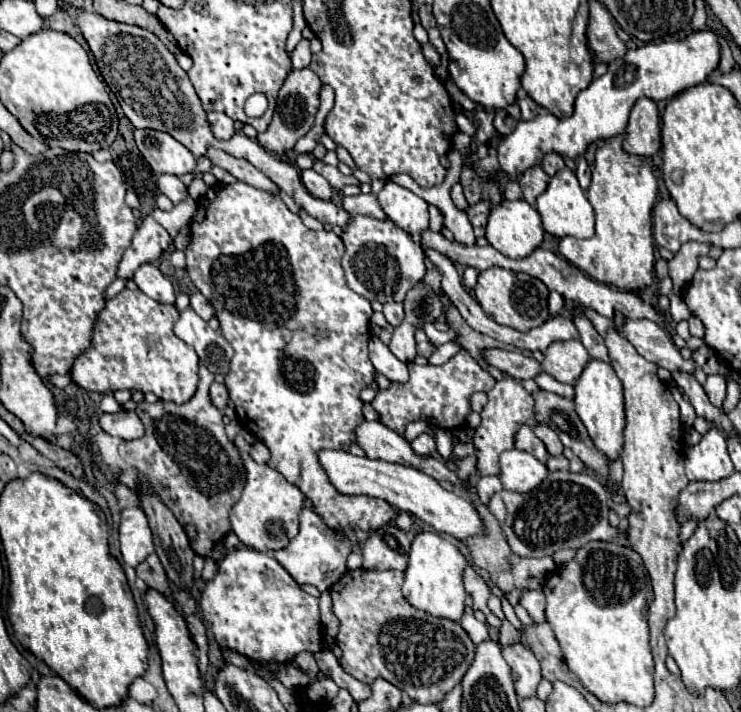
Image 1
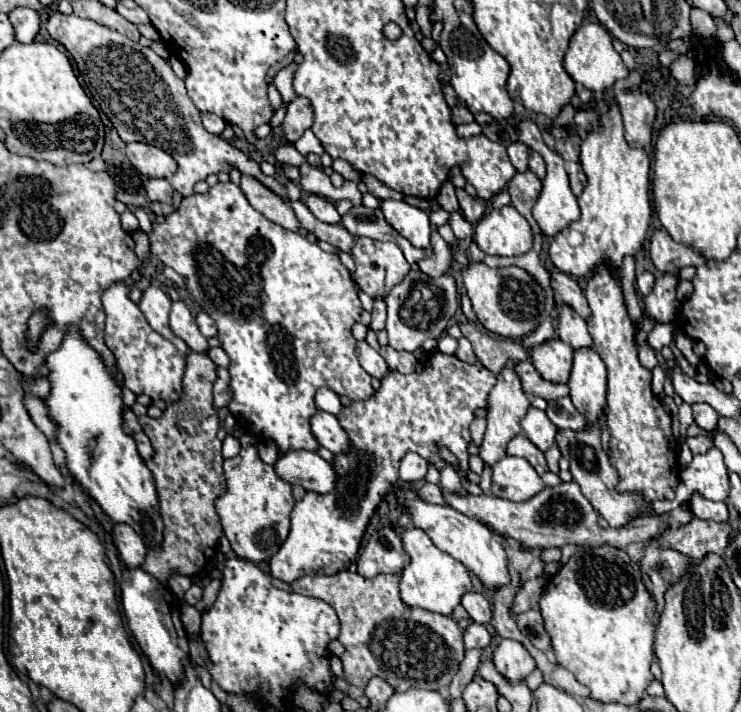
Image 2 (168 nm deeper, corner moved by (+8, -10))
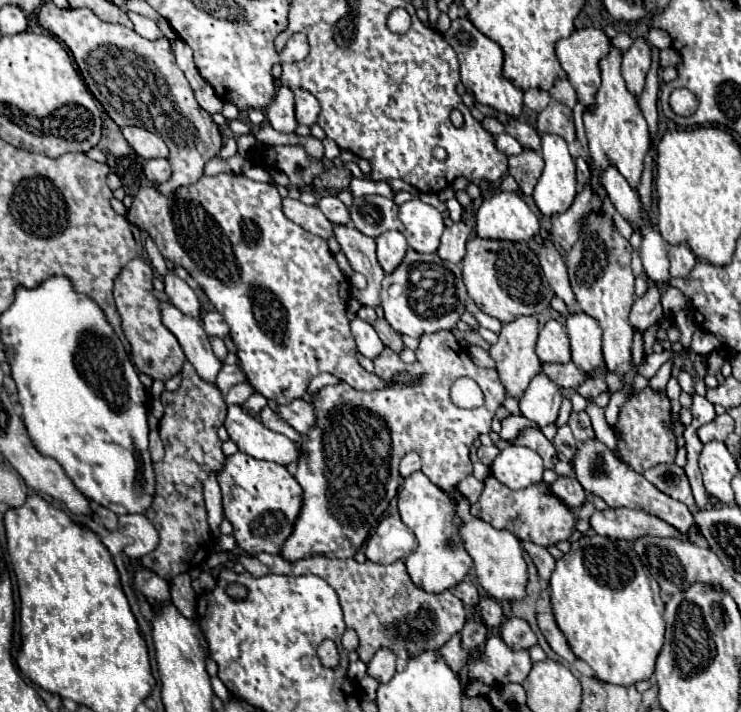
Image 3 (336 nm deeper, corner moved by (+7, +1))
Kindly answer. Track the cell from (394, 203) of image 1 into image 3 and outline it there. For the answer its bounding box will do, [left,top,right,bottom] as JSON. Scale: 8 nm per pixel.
[399,199,445,253]

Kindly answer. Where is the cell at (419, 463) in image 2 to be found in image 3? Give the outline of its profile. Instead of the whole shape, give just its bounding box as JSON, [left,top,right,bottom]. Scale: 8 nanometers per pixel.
[399,453,421,477]

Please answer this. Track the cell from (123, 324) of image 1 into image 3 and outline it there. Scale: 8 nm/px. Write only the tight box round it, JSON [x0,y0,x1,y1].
[115,259,185,381]

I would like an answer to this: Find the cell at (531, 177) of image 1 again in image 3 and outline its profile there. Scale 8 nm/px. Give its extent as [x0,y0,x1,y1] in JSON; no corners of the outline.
[507,149,543,195]

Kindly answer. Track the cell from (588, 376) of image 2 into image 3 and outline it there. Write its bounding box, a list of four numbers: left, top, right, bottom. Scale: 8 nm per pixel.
[565,311,603,373]

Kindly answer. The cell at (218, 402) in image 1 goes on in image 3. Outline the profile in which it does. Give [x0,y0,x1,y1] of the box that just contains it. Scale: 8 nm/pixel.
[217,365,245,395]

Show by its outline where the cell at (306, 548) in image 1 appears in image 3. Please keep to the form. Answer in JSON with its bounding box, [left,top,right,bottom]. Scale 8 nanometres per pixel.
[281,331,507,561]

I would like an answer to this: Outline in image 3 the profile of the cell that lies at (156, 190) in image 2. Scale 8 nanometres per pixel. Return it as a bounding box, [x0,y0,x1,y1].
[143,157,171,185]

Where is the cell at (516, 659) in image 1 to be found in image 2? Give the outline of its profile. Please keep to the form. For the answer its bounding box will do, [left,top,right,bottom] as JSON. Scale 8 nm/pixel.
[494,640,536,684]

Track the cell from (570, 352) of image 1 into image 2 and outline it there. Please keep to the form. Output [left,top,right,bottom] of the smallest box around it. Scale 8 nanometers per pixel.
[532,338,574,384]

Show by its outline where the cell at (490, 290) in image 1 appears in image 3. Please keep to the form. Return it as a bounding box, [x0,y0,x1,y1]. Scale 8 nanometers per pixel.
[461,237,553,323]

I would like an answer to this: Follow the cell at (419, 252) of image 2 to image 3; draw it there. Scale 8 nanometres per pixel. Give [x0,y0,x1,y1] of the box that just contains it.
[349,195,405,237]

